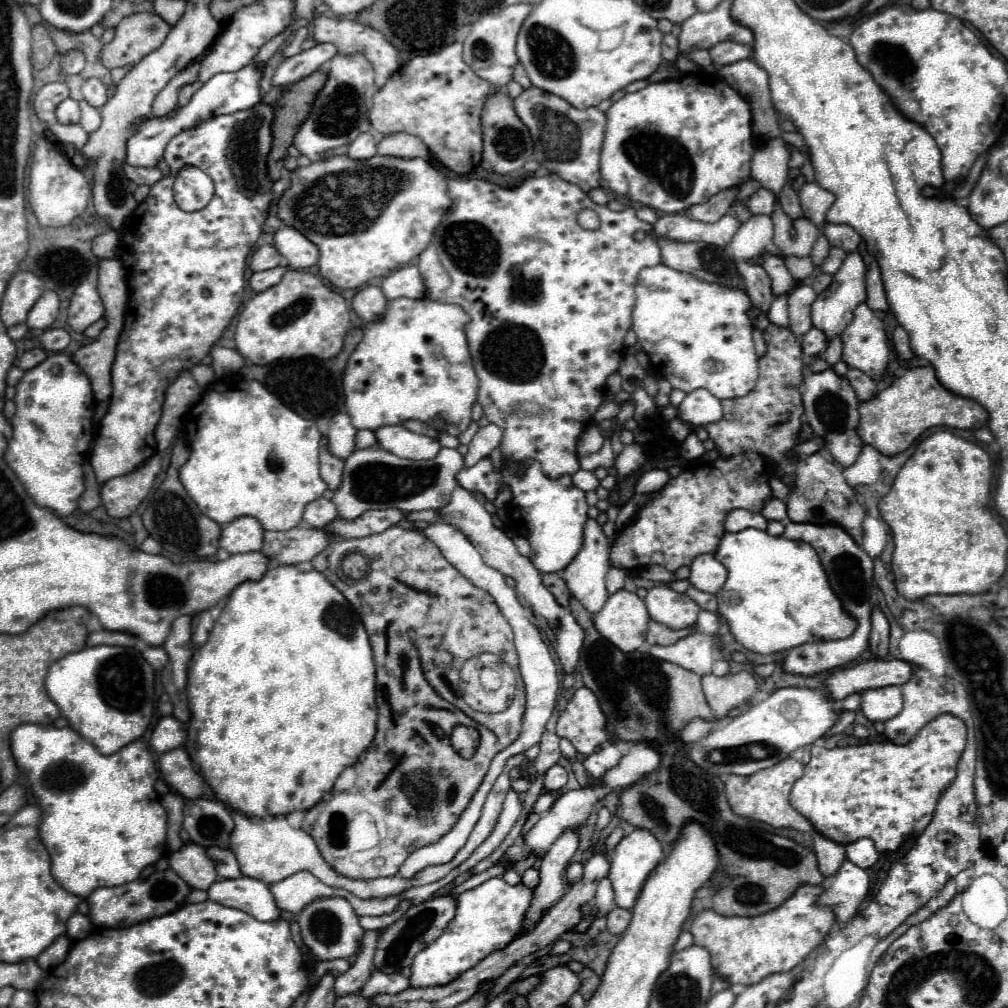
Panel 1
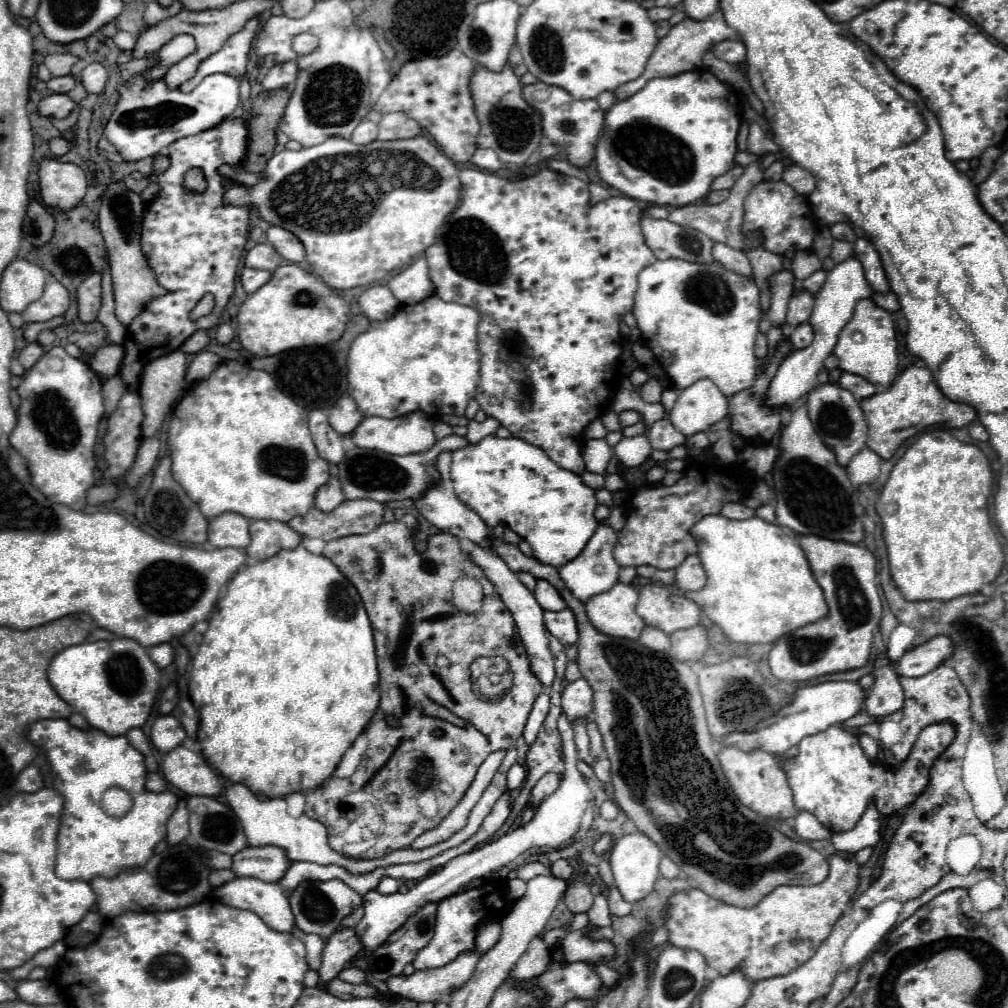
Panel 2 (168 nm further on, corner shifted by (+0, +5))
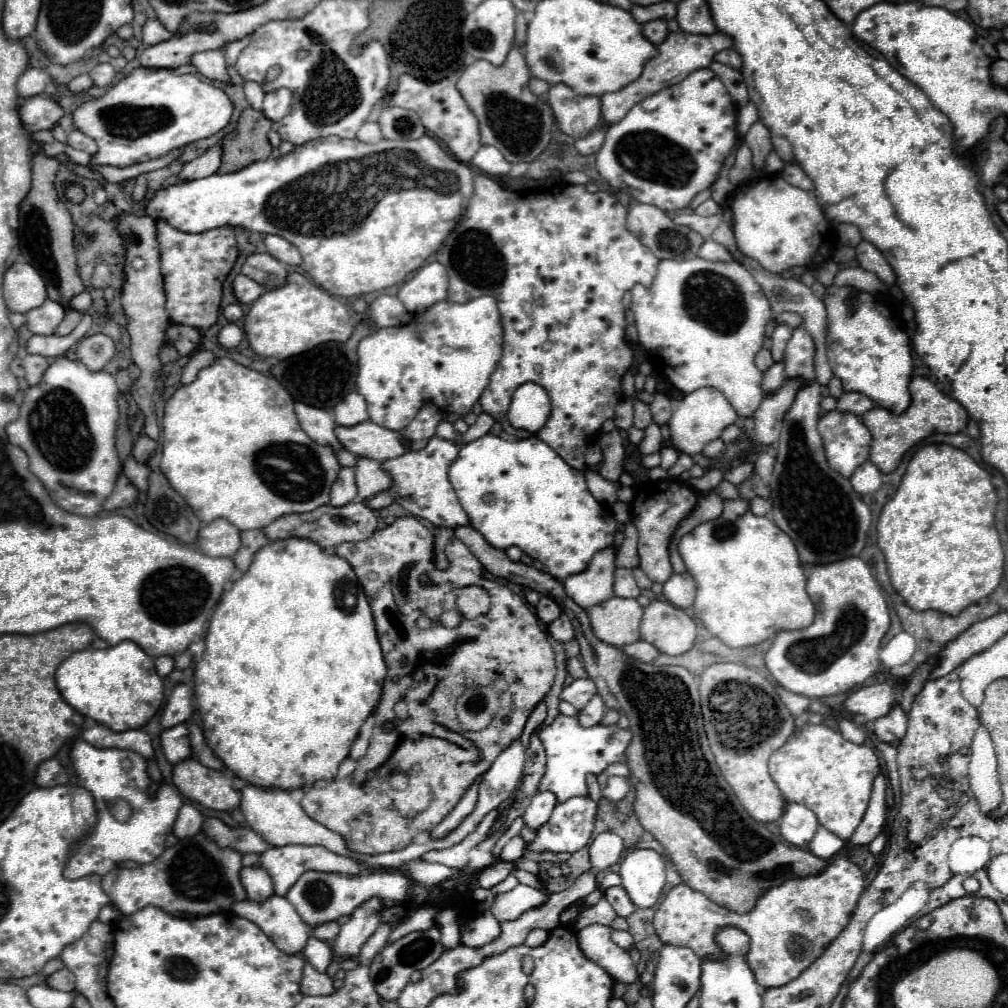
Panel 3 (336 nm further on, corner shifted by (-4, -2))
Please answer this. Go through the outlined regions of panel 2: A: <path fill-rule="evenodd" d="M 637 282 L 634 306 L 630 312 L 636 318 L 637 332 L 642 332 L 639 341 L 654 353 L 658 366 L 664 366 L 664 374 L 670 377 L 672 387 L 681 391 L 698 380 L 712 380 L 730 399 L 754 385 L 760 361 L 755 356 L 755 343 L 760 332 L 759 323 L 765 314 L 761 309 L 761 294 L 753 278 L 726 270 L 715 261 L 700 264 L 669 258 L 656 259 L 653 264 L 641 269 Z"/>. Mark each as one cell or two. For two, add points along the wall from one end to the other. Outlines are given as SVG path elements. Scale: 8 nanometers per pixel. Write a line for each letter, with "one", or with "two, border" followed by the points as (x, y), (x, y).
A: one

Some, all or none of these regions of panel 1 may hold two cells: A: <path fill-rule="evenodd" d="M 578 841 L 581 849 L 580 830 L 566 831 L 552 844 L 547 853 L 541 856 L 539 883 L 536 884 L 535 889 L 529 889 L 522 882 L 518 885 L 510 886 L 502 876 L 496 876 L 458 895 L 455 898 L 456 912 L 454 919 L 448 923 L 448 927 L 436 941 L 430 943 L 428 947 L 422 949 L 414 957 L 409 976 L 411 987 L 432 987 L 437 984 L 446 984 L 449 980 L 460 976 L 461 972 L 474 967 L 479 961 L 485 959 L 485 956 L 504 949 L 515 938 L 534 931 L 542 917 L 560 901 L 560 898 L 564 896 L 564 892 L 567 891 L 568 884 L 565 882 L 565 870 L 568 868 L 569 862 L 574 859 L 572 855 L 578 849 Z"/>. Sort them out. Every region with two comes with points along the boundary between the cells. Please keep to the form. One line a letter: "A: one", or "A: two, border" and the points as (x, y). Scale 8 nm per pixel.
A: two, border (533, 889), (531, 901), (523, 914), (521, 929), (516, 934), (517, 936)

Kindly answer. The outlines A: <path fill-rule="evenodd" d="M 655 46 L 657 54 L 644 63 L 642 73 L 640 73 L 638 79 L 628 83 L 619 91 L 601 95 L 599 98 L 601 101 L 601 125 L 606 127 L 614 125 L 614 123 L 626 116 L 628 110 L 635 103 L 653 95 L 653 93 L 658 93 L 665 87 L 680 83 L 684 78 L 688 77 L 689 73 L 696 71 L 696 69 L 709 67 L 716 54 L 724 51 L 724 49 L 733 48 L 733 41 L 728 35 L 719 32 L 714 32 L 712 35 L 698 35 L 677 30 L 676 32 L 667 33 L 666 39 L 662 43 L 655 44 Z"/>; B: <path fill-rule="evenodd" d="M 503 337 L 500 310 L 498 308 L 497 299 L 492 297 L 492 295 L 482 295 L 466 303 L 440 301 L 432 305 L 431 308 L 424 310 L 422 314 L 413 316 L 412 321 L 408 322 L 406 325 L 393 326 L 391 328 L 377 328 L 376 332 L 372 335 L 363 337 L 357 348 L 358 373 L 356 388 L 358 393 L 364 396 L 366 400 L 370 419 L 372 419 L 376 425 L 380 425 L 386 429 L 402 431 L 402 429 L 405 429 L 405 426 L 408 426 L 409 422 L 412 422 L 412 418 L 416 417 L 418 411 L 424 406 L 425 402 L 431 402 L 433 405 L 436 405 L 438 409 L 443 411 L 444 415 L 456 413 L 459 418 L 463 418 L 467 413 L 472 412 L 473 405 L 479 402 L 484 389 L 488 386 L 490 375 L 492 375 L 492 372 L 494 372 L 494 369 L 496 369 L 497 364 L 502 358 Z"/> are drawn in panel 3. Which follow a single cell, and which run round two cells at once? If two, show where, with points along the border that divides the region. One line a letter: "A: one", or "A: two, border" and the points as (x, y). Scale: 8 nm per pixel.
A: one
B: one

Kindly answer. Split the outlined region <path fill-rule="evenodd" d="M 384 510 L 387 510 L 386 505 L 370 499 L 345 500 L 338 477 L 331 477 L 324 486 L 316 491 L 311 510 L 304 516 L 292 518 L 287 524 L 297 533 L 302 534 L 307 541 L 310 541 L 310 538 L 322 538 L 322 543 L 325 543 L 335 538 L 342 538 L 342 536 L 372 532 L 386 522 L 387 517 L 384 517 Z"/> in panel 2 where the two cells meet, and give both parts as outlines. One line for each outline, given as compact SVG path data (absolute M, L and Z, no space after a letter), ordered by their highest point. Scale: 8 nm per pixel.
M338 477L330 478L321 486L314 495L313 507L324 512L332 512L336 507L345 502Z
M370 499L345 500L332 512L324 512L312 507L304 516L296 516L287 524L296 530L297 533L302 534L307 541L310 541L310 538L322 538L322 543L325 543L335 538L342 538L342 536L372 532L386 522L387 517L384 517L384 510L387 510L386 505Z

